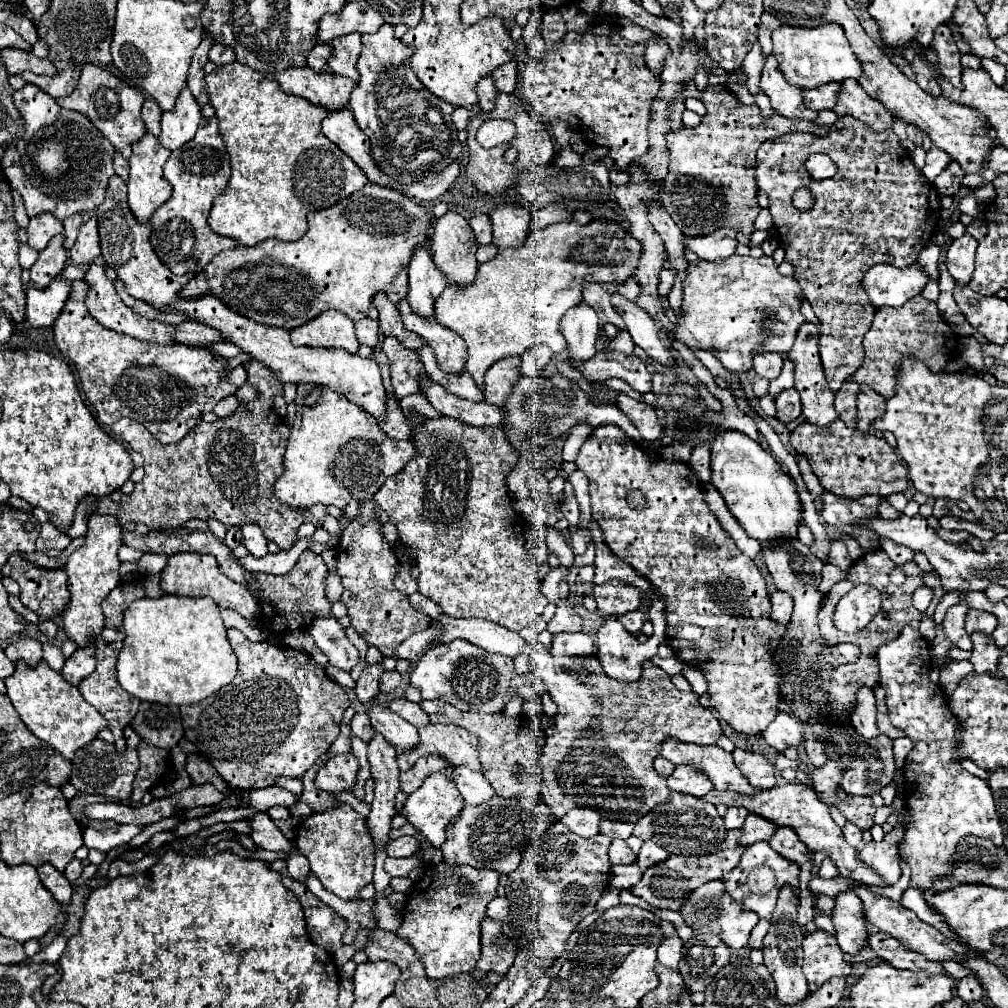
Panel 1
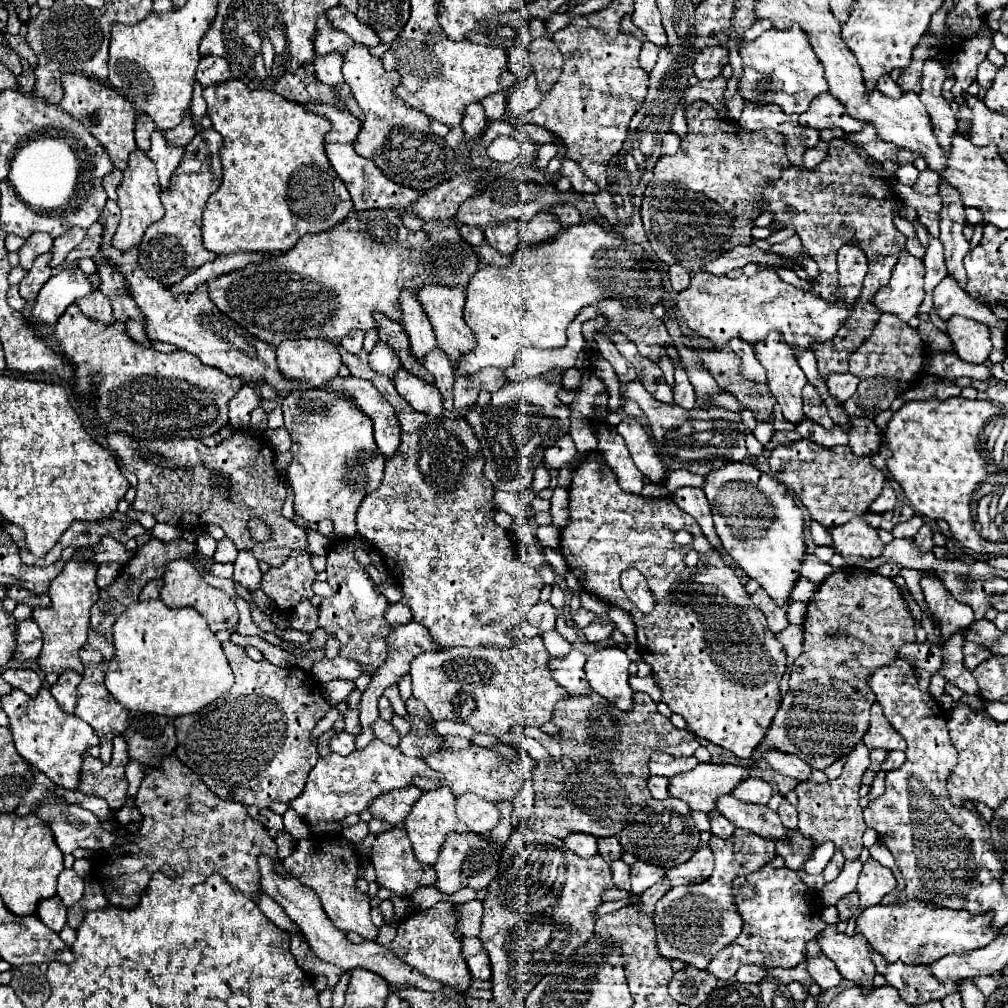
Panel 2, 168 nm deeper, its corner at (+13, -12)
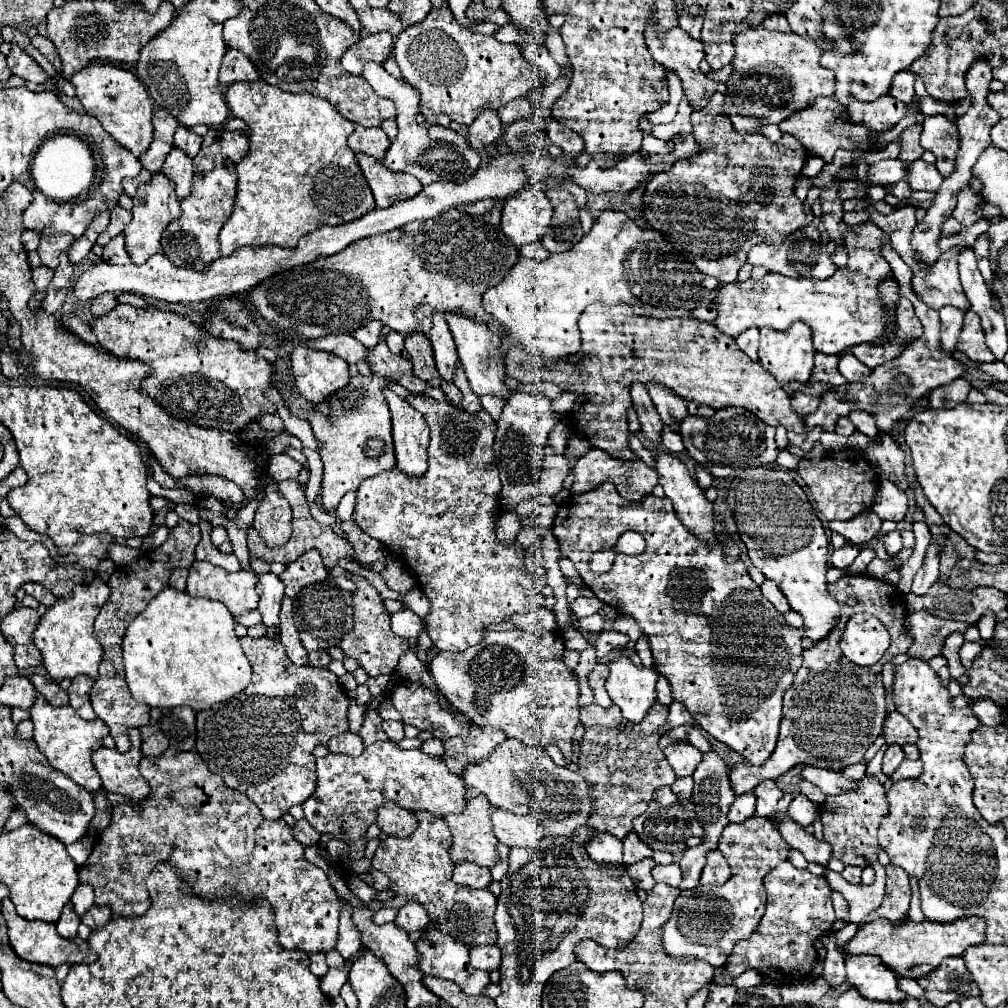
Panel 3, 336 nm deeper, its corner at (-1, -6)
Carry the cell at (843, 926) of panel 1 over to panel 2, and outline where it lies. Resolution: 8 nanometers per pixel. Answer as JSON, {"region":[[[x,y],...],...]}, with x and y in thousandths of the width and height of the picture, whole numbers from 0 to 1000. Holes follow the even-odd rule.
{"region":[[[820,919],[811,931],[814,942],[824,950],[838,972],[848,974],[856,984],[866,982],[868,958],[864,954],[860,933],[854,927],[832,927],[828,919]]]}

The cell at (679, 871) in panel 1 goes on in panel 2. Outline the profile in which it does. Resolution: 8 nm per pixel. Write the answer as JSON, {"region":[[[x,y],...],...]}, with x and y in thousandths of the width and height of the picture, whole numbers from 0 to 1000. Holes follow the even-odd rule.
{"region":[[[697,839],[682,855],[666,861],[658,873],[664,875],[666,879],[676,877],[686,879],[699,875],[705,869],[705,865],[707,865],[707,845],[703,843],[703,839]]]}

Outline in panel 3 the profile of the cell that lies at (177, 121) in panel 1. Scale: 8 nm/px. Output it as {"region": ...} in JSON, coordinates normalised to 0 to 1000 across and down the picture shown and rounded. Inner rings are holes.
{"region":[[[172,145],[166,153],[162,167],[162,173],[166,173],[174,181],[174,188],[178,196],[184,196],[189,190],[189,179],[191,179],[191,163],[186,153],[182,153],[180,147]]]}

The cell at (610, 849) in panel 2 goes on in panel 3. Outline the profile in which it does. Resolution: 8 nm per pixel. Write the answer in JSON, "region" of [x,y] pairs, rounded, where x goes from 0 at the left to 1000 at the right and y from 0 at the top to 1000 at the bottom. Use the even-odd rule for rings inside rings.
{"region":[[[624,825],[620,831],[618,831],[618,857],[624,859],[624,857],[630,857],[638,851],[646,851],[648,843],[644,839],[640,839],[630,825]]]}

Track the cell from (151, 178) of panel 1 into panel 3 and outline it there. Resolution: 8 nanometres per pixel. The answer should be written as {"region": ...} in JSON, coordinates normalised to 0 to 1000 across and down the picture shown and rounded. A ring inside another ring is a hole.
{"region":[[[156,171],[150,175],[150,181],[140,183],[136,187],[136,196],[132,198],[132,218],[126,222],[126,226],[122,228],[124,232],[124,244],[126,250],[130,252],[130,258],[134,262],[142,262],[146,260],[152,252],[160,250],[160,230],[162,226],[178,216],[180,206],[178,206],[178,196],[174,192],[174,183],[168,175],[164,175],[162,171]]]}

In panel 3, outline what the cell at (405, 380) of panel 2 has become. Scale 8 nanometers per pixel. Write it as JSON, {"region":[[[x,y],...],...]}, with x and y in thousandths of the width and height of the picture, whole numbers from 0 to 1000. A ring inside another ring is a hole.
{"region":[[[379,334],[375,342],[368,347],[368,355],[364,355],[364,359],[370,363],[372,371],[383,376],[394,377],[410,391],[420,391],[426,385],[422,377],[412,375],[406,357],[386,349],[383,338]]]}

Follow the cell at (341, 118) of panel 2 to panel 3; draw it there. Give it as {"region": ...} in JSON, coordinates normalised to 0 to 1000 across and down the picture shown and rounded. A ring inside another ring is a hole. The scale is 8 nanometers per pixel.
{"region":[[[352,121],[352,129],[346,135],[346,145],[350,147],[350,151],[360,151],[360,153],[366,153],[366,155],[372,155],[374,159],[378,159],[384,149],[384,143],[388,143],[388,141],[386,141],[384,133],[380,131],[380,127],[376,127],[376,125],[362,127]]]}

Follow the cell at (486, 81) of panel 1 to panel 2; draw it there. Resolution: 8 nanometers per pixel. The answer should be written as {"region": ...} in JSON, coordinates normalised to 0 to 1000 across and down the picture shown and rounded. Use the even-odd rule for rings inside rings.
{"region":[[[473,101],[465,103],[461,109],[461,115],[459,115],[459,121],[457,121],[459,139],[469,141],[471,137],[475,137],[481,131],[481,125],[483,125],[483,115],[479,111],[479,105]]]}

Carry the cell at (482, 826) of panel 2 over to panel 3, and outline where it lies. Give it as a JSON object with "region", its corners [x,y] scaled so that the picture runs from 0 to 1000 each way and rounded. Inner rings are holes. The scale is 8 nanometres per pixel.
{"region":[[[487,800],[485,810],[493,833],[503,839],[533,841],[535,835],[539,833],[539,819],[533,815],[529,808],[515,810],[501,802]]]}

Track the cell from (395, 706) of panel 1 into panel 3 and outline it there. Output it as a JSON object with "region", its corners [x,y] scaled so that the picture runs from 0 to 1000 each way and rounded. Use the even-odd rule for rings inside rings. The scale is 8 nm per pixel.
{"region":[[[382,714],[382,716],[380,716],[380,724],[382,724],[382,728],[384,728],[388,734],[392,734],[392,736],[396,736],[396,734],[402,732],[402,728],[400,728],[400,716]]]}

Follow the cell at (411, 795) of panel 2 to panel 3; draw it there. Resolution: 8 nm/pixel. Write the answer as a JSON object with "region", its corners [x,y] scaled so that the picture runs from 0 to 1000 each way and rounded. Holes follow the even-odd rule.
{"region":[[[382,796],[376,804],[374,804],[374,817],[378,819],[380,825],[384,827],[396,827],[396,829],[404,829],[410,827],[410,823],[414,821],[414,813],[412,813],[412,806],[394,800],[394,796]]]}

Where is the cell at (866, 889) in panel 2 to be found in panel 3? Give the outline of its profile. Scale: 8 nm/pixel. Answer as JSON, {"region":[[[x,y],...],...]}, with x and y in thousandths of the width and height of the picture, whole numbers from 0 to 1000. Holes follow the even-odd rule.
{"region":[[[882,857],[880,861],[880,883],[878,883],[878,891],[874,895],[874,899],[870,903],[866,903],[858,913],[870,913],[870,911],[880,911],[886,915],[892,915],[900,909],[902,903],[902,895],[904,895],[904,879],[902,879],[902,871],[898,867],[896,861]]]}

